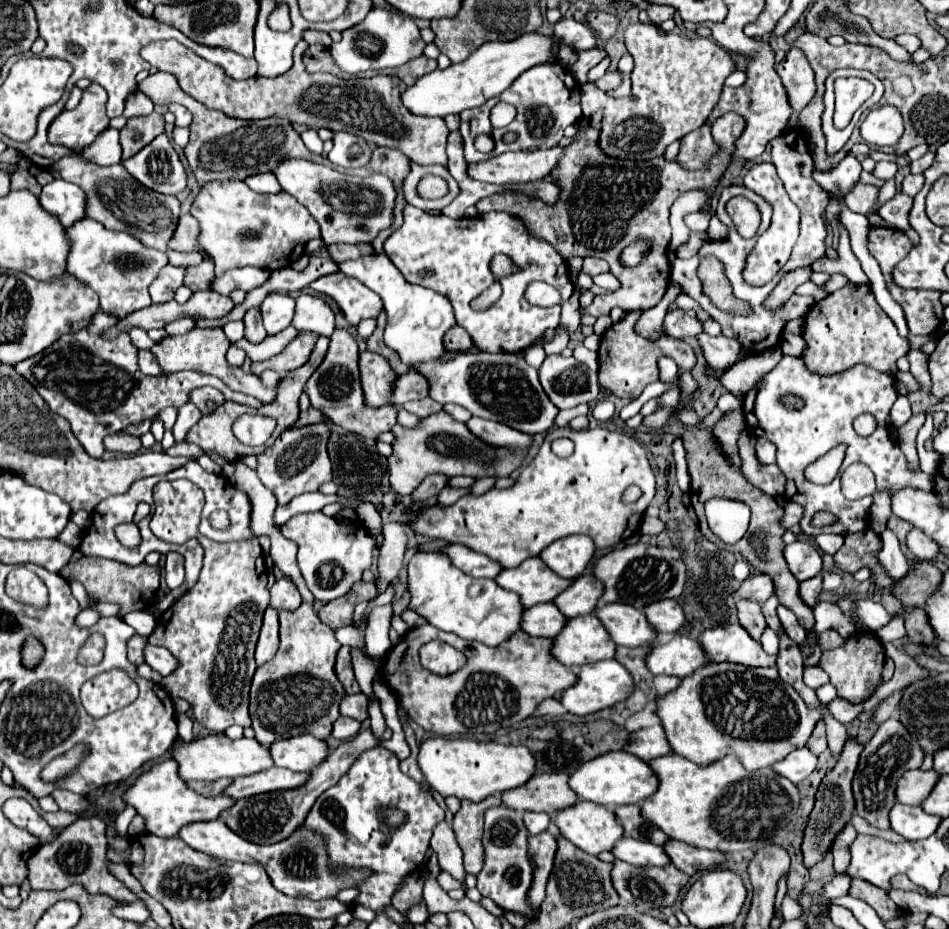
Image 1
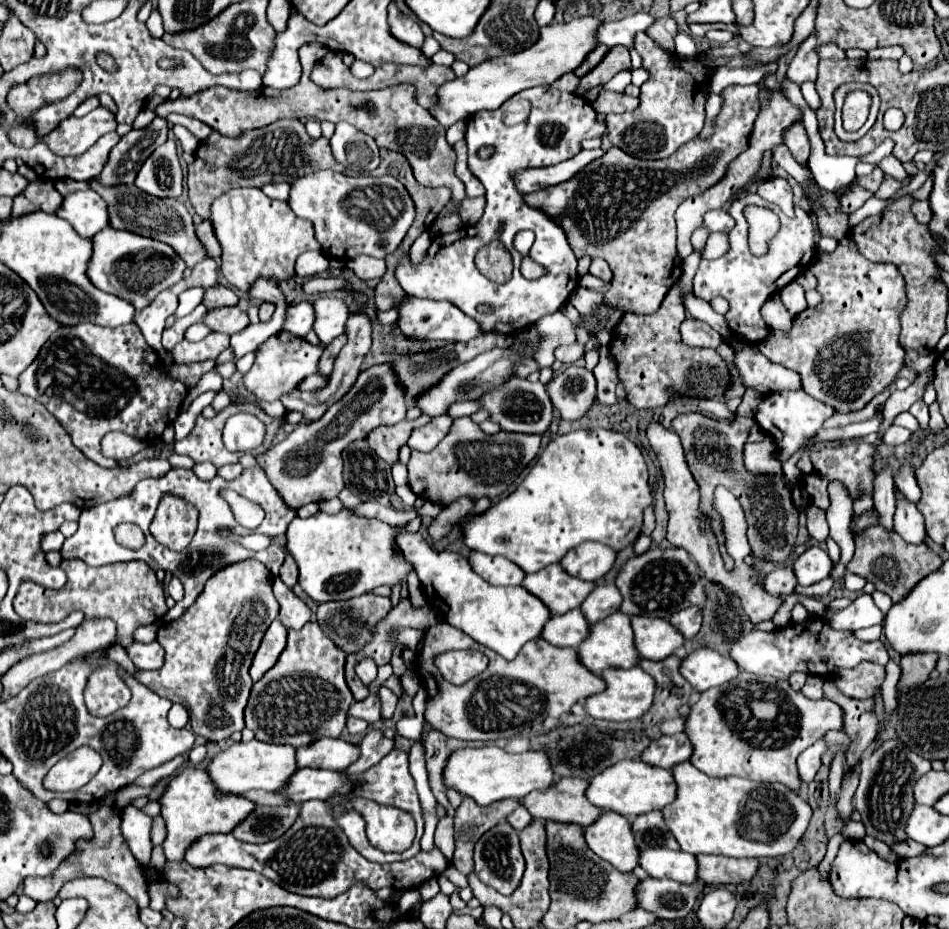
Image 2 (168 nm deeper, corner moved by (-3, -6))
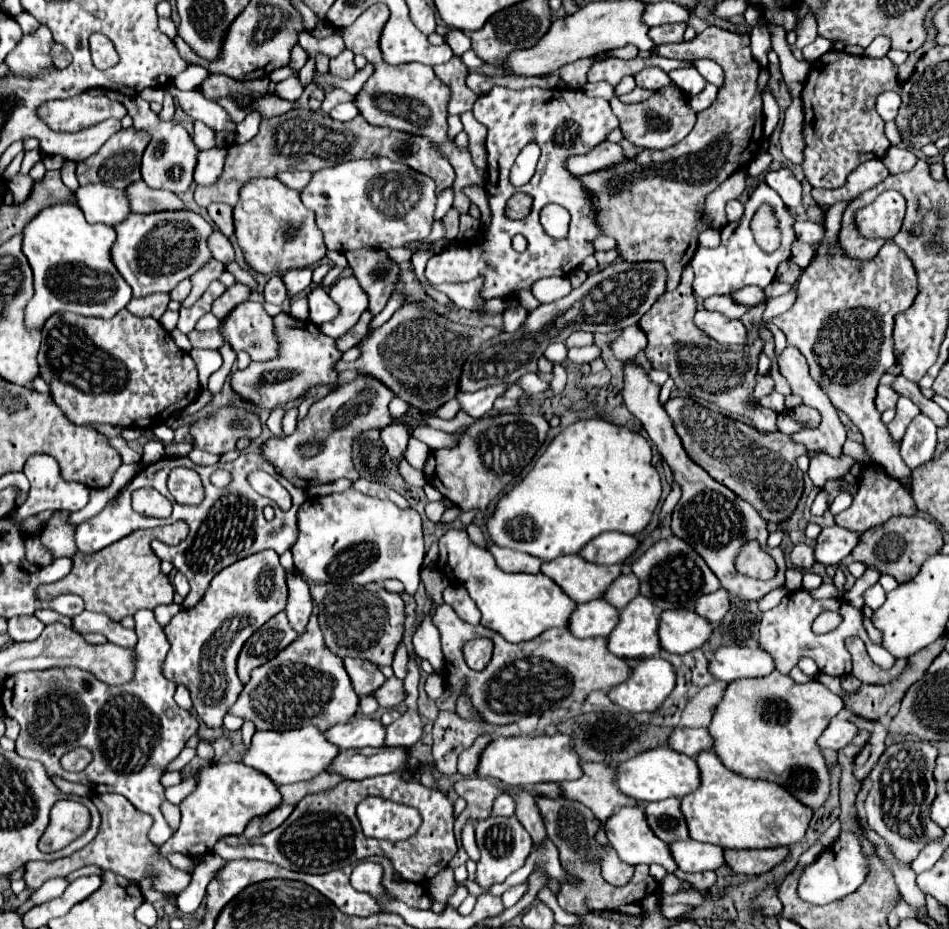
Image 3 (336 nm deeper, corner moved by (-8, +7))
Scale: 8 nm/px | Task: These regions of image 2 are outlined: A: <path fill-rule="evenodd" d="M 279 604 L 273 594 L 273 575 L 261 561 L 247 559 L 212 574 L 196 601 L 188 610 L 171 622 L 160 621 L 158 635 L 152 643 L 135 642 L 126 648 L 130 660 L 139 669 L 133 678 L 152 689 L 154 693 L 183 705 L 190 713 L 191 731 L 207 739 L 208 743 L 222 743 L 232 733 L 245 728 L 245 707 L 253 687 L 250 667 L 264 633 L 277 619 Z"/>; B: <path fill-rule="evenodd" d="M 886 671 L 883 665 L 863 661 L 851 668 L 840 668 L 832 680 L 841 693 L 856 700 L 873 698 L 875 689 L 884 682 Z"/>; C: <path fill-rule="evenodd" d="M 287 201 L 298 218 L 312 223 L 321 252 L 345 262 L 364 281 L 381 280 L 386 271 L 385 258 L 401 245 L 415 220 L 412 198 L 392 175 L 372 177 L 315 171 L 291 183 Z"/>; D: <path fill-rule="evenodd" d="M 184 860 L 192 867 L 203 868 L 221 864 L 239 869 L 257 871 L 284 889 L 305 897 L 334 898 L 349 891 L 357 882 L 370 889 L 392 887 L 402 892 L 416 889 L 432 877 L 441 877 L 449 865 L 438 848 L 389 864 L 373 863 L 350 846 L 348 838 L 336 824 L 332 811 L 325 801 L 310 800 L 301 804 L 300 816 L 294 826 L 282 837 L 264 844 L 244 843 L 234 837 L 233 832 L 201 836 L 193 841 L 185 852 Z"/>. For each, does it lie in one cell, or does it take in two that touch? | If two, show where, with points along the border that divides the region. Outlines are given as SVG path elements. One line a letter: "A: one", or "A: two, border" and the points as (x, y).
A: two, border (155, 641), (163, 649), (163, 663), (154, 670), (139, 670)
B: one
C: two, border (384, 259), (363, 254), (345, 262)
D: one

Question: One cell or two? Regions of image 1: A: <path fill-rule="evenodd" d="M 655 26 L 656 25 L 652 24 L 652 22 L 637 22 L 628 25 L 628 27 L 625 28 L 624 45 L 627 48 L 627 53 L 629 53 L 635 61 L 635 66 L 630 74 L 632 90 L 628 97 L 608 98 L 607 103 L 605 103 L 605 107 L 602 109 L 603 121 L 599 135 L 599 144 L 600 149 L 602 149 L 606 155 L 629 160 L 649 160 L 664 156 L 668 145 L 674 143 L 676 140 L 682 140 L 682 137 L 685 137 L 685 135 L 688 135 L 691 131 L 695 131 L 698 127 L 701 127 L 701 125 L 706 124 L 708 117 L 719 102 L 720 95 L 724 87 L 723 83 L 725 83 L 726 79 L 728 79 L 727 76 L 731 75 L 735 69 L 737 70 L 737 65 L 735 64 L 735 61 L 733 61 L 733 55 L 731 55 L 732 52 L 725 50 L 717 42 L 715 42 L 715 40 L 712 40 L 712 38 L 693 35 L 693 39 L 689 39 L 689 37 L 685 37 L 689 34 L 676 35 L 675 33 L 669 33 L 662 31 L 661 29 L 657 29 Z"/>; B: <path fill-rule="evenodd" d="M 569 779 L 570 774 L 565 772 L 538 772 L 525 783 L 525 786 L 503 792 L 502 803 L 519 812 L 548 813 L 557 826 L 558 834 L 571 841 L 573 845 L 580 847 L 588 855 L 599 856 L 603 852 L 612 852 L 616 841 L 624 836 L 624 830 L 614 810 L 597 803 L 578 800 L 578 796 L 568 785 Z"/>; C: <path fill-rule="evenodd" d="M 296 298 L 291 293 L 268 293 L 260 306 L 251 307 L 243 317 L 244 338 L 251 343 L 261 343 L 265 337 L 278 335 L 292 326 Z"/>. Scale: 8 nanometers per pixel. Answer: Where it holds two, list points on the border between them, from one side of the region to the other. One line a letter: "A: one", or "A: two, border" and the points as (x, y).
A: one
B: two, border (578, 800), (574, 805), (559, 810), (552, 818)
C: two, border (260, 306), (262, 324), (268, 335)

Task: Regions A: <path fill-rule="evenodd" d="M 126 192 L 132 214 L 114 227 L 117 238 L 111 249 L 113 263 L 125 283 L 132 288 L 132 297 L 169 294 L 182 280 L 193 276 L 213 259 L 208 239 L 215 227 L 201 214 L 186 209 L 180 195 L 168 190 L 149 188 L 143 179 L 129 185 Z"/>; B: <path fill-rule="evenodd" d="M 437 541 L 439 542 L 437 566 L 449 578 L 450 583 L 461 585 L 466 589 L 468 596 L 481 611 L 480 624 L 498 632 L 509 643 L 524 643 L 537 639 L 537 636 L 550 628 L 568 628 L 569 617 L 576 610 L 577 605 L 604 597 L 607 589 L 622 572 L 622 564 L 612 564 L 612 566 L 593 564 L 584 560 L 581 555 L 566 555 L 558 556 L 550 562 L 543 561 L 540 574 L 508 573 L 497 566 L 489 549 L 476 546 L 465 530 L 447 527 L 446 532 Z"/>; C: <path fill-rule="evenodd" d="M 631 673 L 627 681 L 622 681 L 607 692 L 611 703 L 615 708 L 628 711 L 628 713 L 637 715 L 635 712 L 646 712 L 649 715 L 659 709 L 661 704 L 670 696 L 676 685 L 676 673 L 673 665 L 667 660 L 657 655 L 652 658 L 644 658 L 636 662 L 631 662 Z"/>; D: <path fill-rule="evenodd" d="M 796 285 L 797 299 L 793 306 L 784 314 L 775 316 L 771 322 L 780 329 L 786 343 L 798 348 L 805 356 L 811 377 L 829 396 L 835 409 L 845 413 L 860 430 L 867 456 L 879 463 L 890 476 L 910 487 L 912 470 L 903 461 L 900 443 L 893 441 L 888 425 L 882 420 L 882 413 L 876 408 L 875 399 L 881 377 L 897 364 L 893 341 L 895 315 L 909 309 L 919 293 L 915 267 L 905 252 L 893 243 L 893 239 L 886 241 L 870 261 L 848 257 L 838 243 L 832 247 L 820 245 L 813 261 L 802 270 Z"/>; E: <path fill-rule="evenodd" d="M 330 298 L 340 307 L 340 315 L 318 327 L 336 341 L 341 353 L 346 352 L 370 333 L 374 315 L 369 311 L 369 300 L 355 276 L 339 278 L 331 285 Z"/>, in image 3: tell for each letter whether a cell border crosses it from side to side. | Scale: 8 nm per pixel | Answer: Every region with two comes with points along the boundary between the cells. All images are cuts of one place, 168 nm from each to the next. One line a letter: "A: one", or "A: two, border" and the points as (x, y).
A: two, border (185, 209), (158, 211), (132, 213)
B: two, border (541, 573), (549, 577), (577, 604)
C: one
D: one
E: two, border (368, 309), (353, 325), (336, 341)

